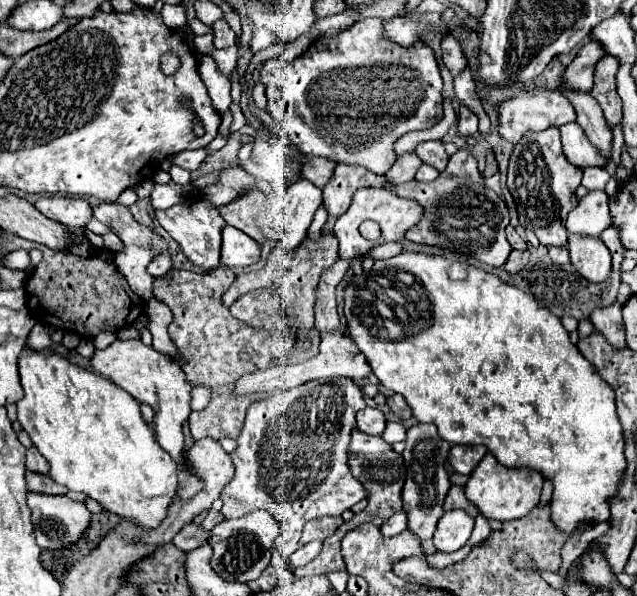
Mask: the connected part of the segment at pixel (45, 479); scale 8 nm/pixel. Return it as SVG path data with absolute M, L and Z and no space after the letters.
M26 471L26 485L28 485L30 491L36 491L36 493L50 493L50 495L64 495L64 493L68 493L66 487L54 483L48 475L34 473L34 471Z

